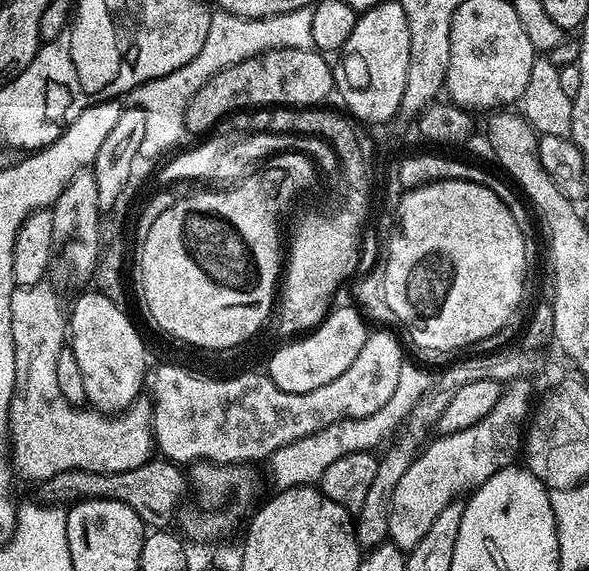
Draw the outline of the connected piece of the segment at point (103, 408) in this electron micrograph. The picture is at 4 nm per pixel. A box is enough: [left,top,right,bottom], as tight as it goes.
[67,292,147,416]

